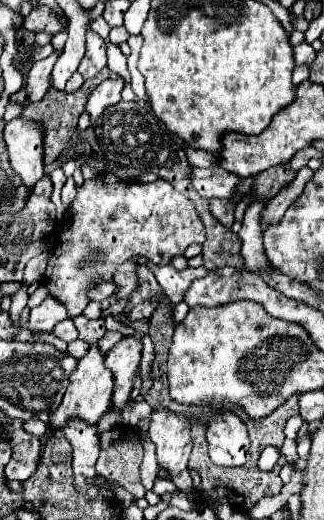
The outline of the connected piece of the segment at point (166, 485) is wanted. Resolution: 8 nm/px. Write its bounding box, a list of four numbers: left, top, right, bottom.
[152,477,177,496]

